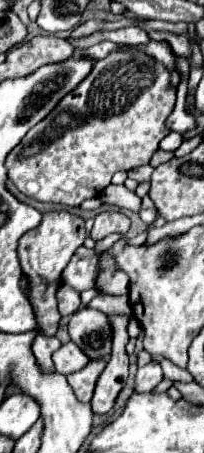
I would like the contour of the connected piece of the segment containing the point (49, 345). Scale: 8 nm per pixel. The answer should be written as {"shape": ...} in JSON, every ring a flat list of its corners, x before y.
{"shape":[[38,331,36,339,34,339,34,345,32,345,32,351,34,351,38,363,40,363,44,369,50,371,50,369,52,369,52,359,50,359,50,355,52,355,58,347,60,347,60,341,58,341,56,337,52,337,52,335,42,335,42,333]]}

